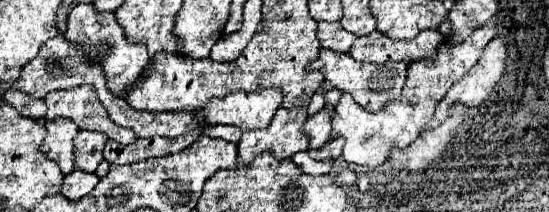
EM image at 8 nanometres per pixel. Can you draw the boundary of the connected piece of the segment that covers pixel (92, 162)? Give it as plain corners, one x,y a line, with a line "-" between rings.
81,130
75,136
75,168
85,172
95,172
97,164
103,160
103,146
107,138
101,132

